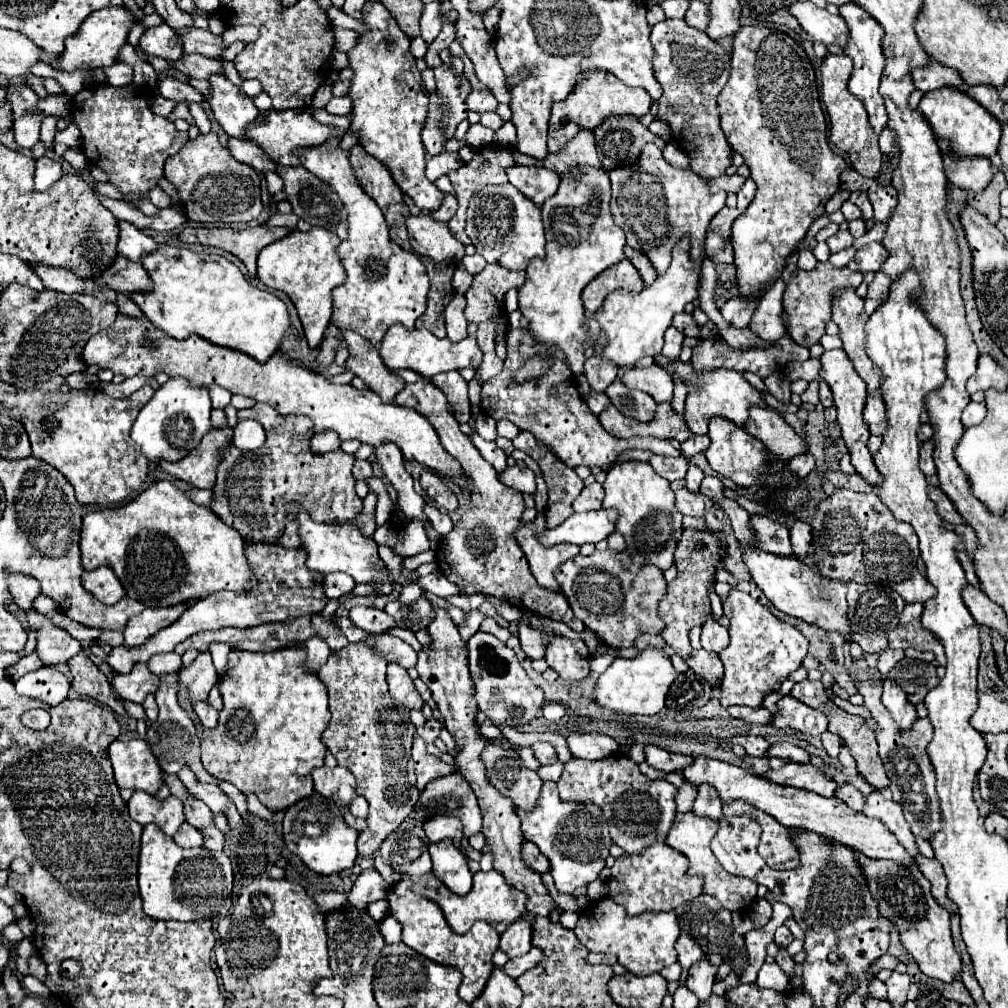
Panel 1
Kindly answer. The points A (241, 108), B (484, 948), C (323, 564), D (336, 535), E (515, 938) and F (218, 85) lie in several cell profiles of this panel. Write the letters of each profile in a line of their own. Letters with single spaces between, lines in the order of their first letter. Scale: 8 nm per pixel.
A F
B
C D
E

